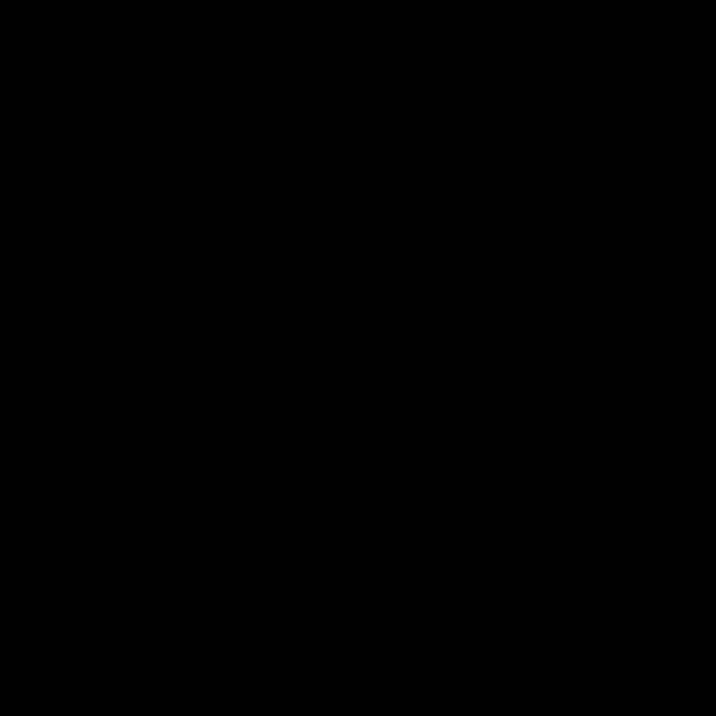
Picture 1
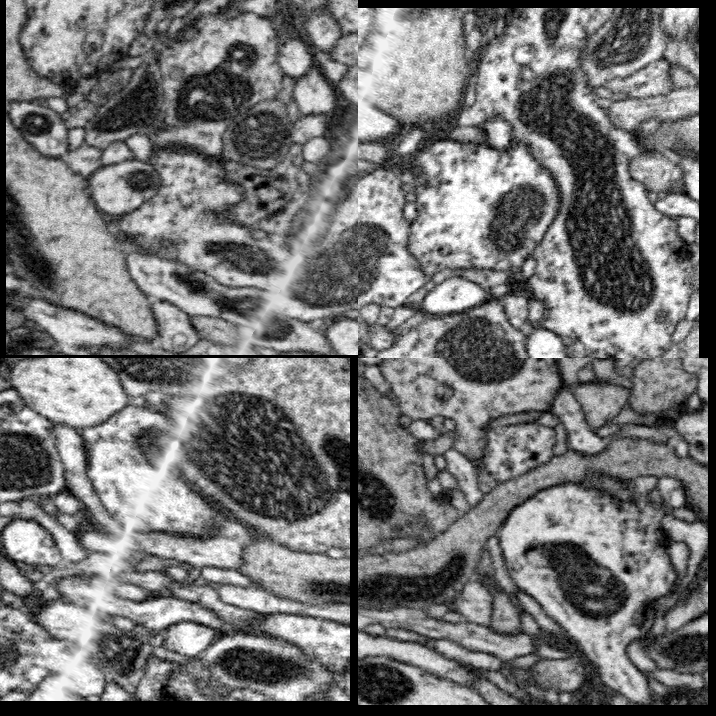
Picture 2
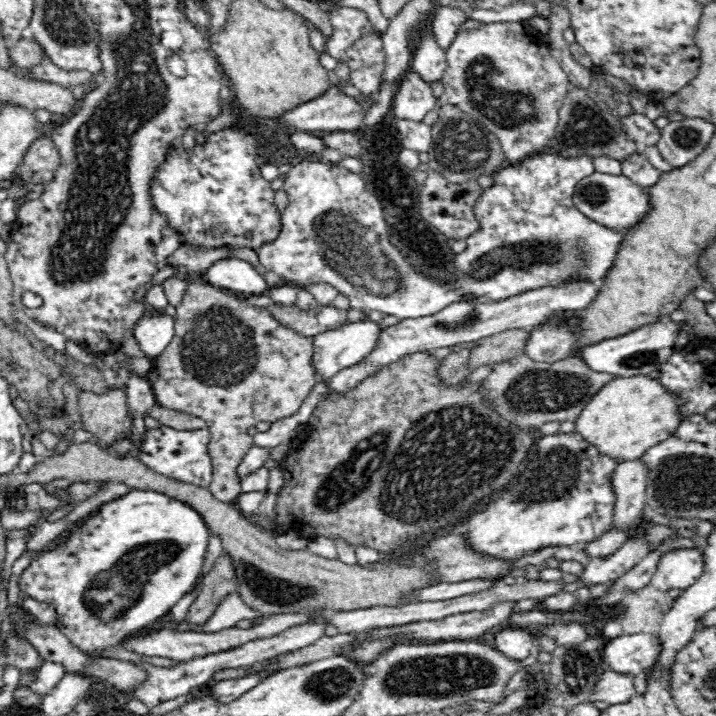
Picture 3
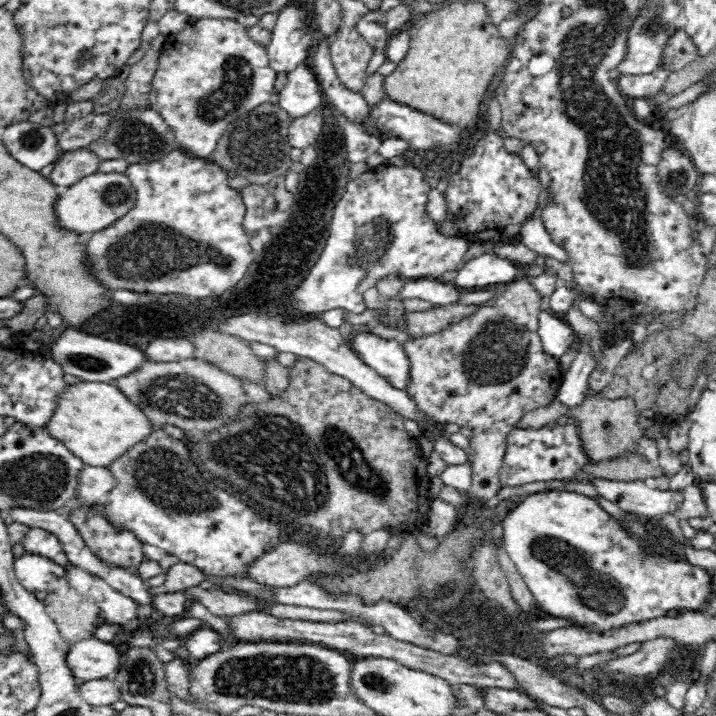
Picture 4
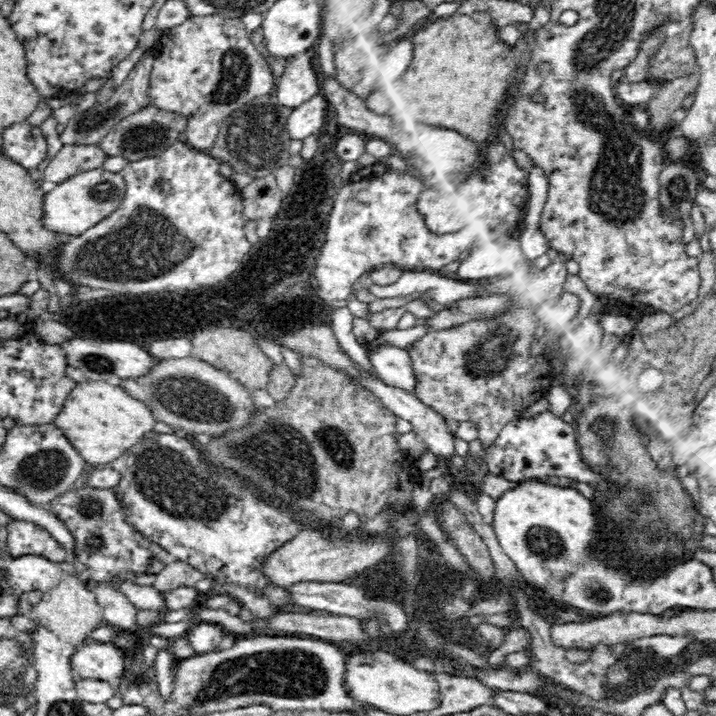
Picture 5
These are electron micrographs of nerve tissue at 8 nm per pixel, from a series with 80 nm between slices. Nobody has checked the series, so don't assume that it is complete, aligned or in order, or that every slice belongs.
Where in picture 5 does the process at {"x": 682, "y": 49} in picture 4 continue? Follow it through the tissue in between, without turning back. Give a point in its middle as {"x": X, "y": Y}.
{"x": 675, "y": 59}

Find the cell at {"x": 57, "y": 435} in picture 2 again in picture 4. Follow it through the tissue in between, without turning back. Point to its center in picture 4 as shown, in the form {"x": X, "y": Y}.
{"x": 94, "y": 482}

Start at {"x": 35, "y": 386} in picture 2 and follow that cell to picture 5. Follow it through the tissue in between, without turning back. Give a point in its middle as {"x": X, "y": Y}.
{"x": 101, "y": 421}

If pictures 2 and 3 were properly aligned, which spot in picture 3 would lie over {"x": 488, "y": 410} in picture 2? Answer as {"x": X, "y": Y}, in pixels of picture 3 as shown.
{"x": 214, "y": 413}

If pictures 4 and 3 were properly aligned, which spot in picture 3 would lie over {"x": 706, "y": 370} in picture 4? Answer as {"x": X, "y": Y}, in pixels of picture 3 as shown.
{"x": 9, "y": 370}

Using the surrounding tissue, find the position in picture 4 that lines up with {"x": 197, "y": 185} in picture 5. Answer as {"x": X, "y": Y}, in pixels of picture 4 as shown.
{"x": 201, "y": 190}

